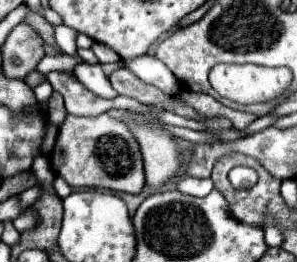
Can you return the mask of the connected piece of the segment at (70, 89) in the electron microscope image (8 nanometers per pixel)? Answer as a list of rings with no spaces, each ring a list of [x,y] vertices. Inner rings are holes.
[[[52,71],[52,73],[48,73],[48,81],[56,91],[62,93],[64,103],[66,103],[66,111],[70,115],[96,117],[96,115],[102,115],[108,109],[114,108],[138,113],[148,111],[147,105],[126,96],[119,95],[114,99],[102,99],[102,97],[94,95],[92,91],[88,91],[76,77],[70,77],[68,73]]]

